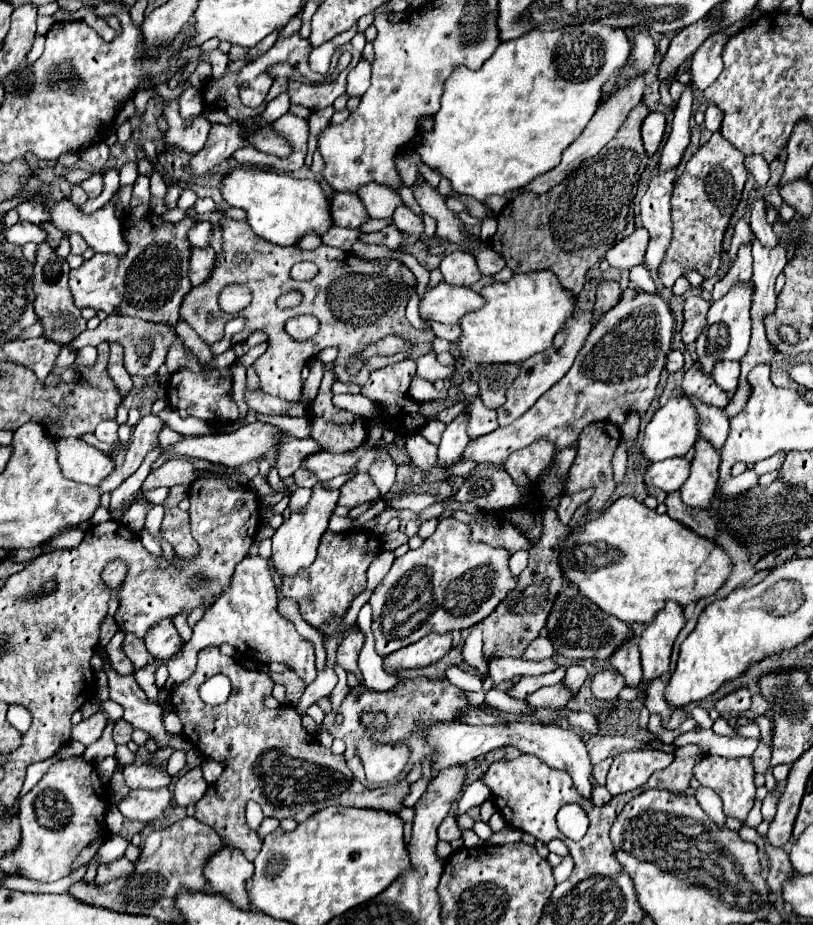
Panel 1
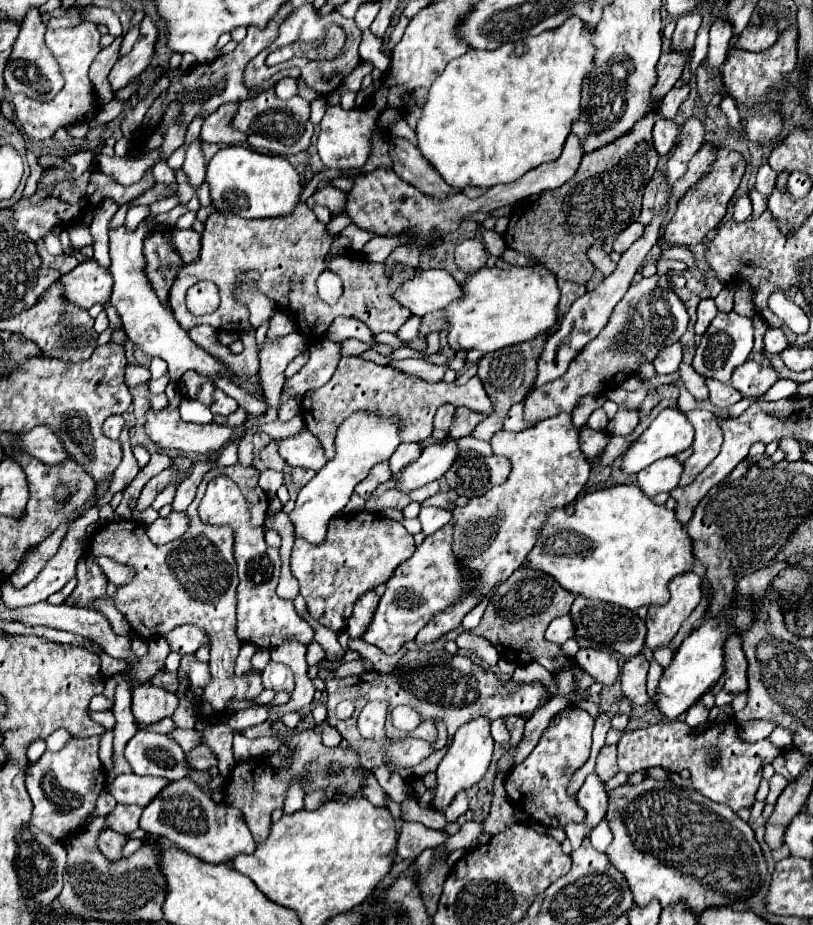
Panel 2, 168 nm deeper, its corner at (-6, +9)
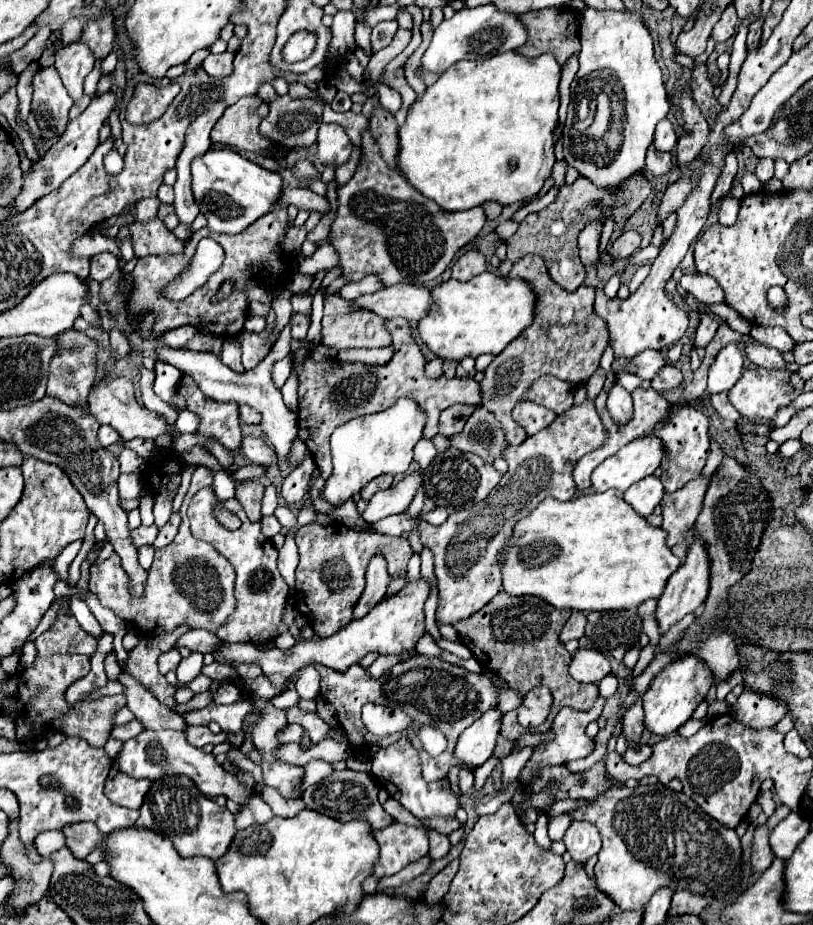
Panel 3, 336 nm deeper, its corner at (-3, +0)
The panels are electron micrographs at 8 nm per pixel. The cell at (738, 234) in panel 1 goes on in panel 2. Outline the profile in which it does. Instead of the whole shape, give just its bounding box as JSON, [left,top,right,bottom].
[733,195,751,221]

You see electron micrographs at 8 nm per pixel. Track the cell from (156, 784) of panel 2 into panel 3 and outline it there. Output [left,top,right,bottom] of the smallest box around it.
[104,772,150,810]

